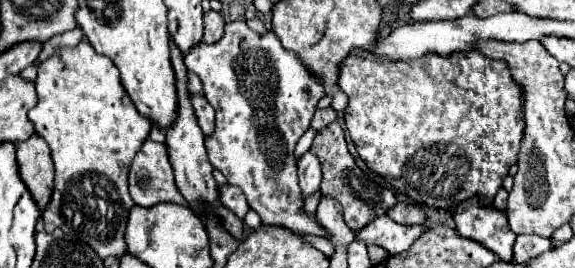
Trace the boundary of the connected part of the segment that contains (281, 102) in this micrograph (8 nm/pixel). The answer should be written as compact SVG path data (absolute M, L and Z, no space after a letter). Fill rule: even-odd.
M238 19L225 25L224 34L218 43L200 43L184 57L184 65L200 77L204 95L216 111L214 131L206 135L204 141L208 161L228 179L230 185L242 189L250 209L260 215L264 225L280 225L294 233L324 237L324 231L316 217L304 213L304 197L298 185L298 167L294 157L298 139L310 127L316 105L326 95L324 85L320 83L316 73L306 69L304 63L300 63L300 59L292 55L292 51L286 49L282 57L282 43L276 35L272 35L272 31L260 35L252 31L245 21Z

